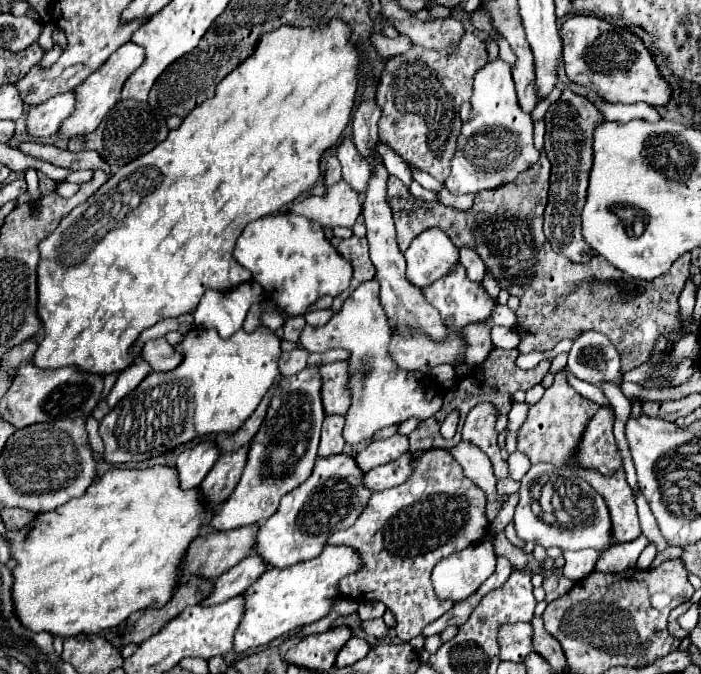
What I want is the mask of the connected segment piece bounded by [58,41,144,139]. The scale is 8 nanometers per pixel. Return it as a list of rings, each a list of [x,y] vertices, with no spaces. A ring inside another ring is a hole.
[[[128,41],[126,45],[122,45],[122,49],[118,49],[118,53],[110,55],[106,65],[102,65],[102,69],[92,73],[82,85],[78,85],[78,89],[74,89],[78,97],[76,111],[60,125],[58,133],[64,139],[92,133],[100,125],[100,121],[108,115],[108,111],[120,101],[120,91],[122,91],[122,85],[126,83],[126,77],[130,77],[130,73],[134,73],[138,65],[142,65],[142,61],[144,61],[144,49],[134,41]]]

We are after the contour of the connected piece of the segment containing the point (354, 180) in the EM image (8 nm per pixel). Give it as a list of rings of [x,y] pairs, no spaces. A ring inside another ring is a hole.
[[[344,139],[340,143],[336,157],[342,163],[342,179],[360,195],[360,201],[364,201],[370,181],[370,169],[366,161],[362,161],[362,155],[354,149],[354,143],[350,139]]]

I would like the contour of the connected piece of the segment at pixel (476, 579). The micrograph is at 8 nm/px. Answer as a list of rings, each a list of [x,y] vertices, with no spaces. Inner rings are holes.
[[[482,539],[482,541],[478,541],[478,545],[470,545],[464,551],[442,559],[434,567],[434,571],[432,571],[434,591],[436,591],[438,599],[442,599],[442,601],[452,599],[454,603],[460,603],[460,601],[468,599],[474,591],[478,591],[478,587],[494,573],[494,567],[496,567],[494,545],[492,545],[490,539]]]

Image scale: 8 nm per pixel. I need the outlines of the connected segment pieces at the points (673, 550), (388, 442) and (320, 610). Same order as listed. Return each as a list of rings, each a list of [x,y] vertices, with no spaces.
[[[668,547],[666,551],[662,551],[662,553],[658,553],[658,557],[654,559],[654,563],[652,563],[652,567],[658,567],[662,561],[668,561],[668,559],[678,559],[683,554],[683,548],[681,547]]]
[[[394,435],[388,439],[374,439],[362,453],[358,453],[358,465],[362,465],[362,471],[370,471],[378,465],[390,463],[398,459],[402,453],[408,451],[408,437],[406,435]]]
[[[326,545],[322,555],[296,563],[286,569],[272,567],[268,569],[244,595],[246,595],[246,613],[234,635],[234,651],[244,653],[252,647],[270,643],[276,637],[282,637],[298,627],[312,625],[326,617],[334,605],[334,599],[340,597],[340,579],[350,573],[358,573],[364,567],[364,561],[356,549],[346,545]]]

